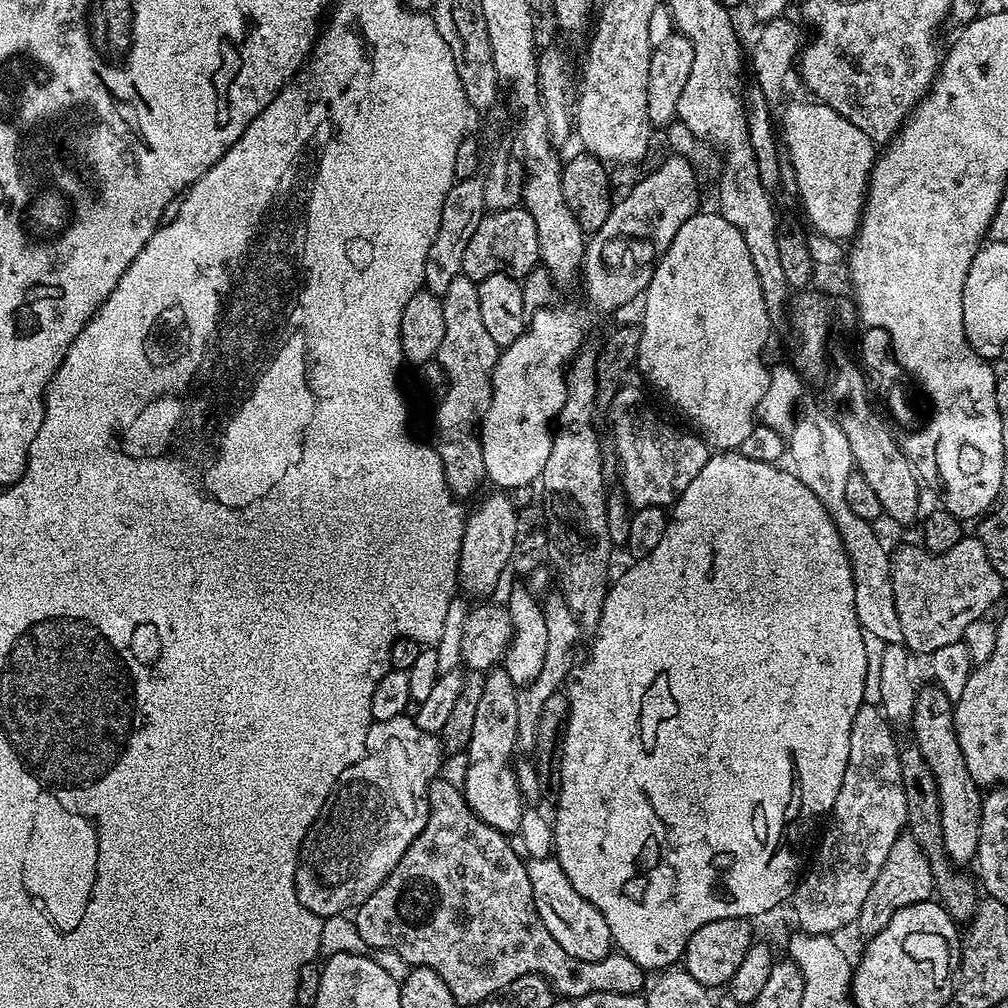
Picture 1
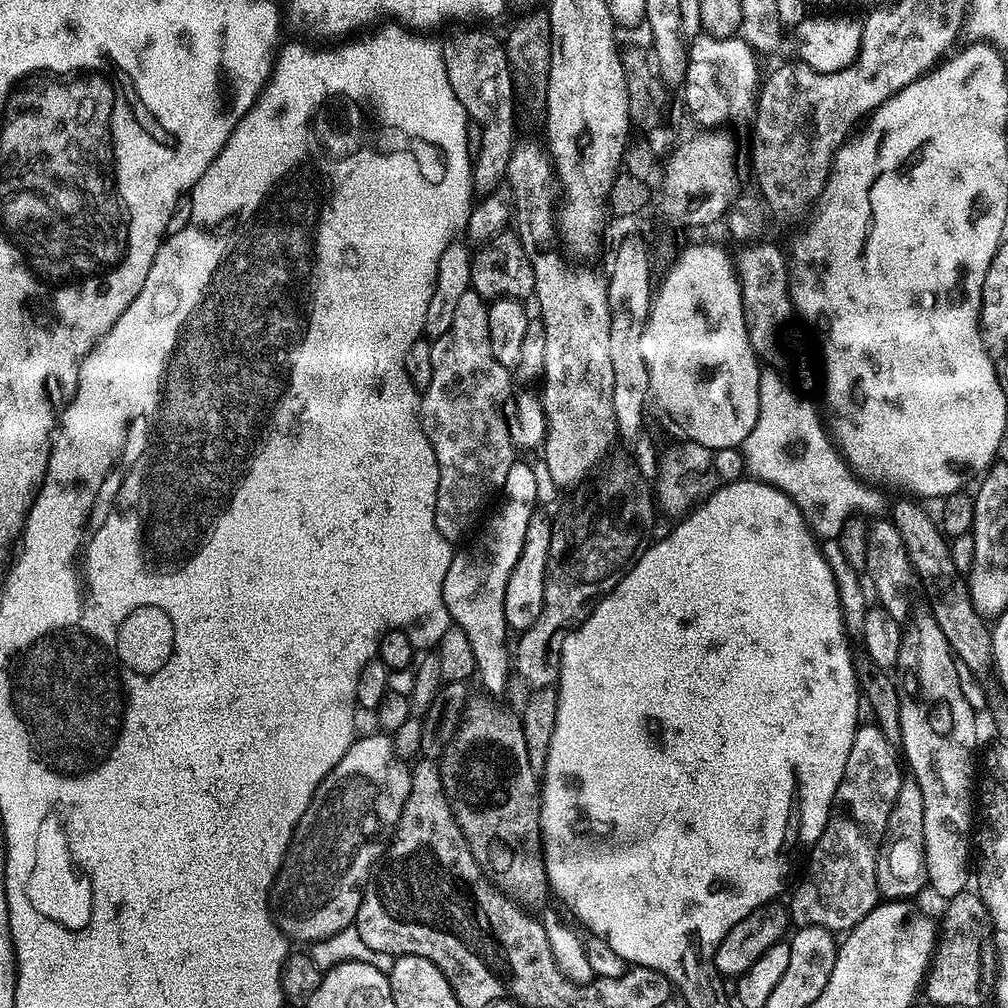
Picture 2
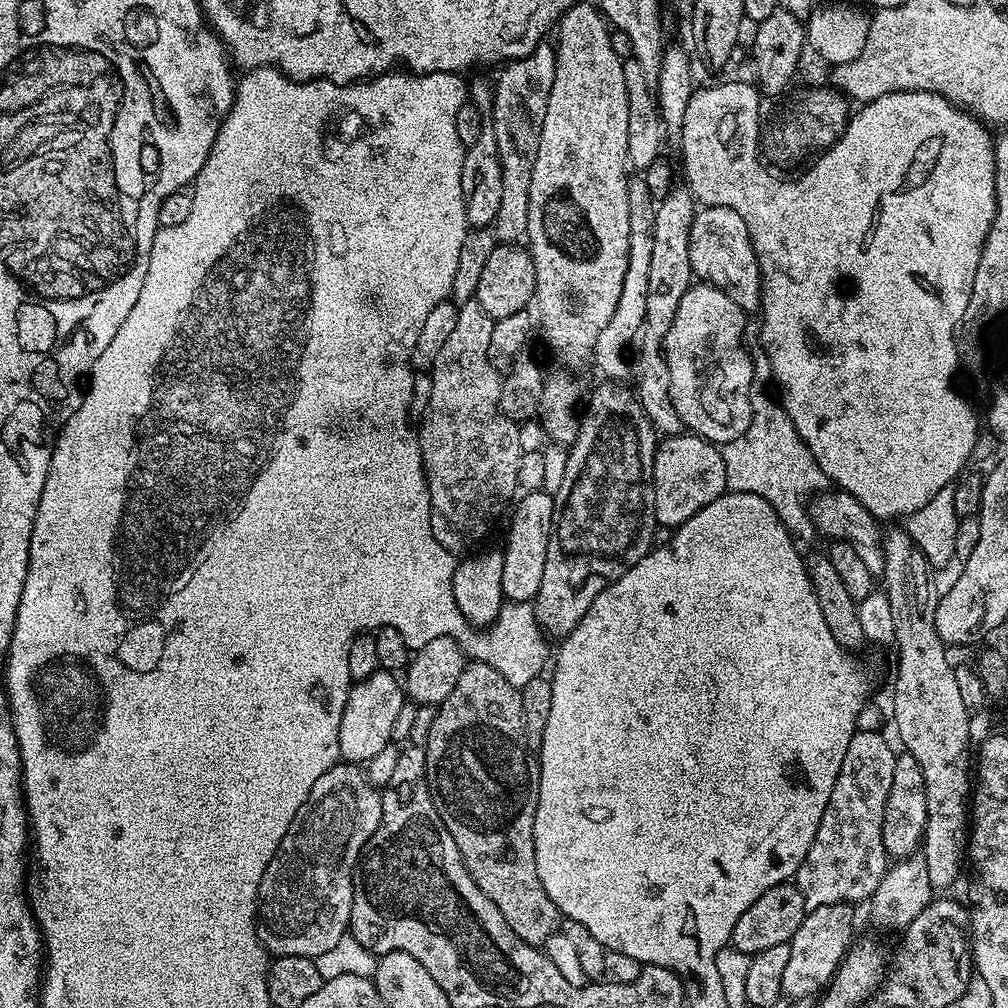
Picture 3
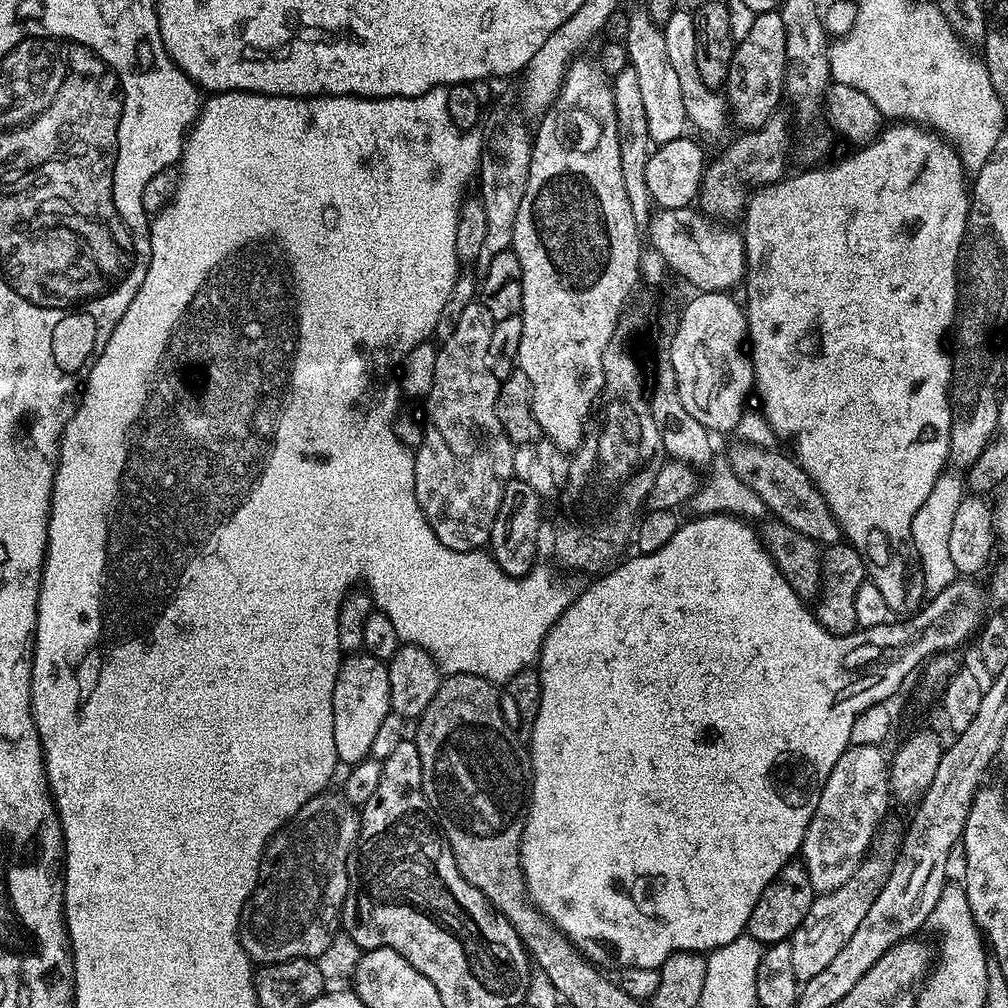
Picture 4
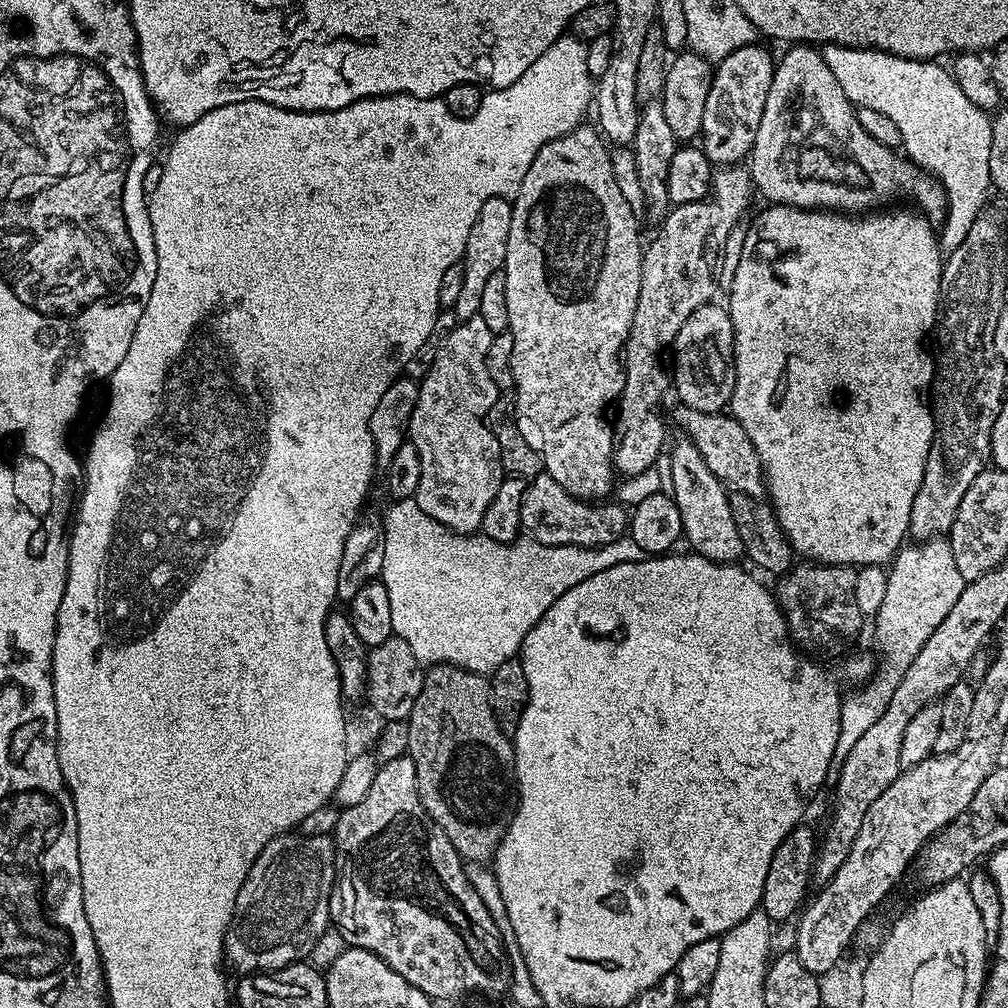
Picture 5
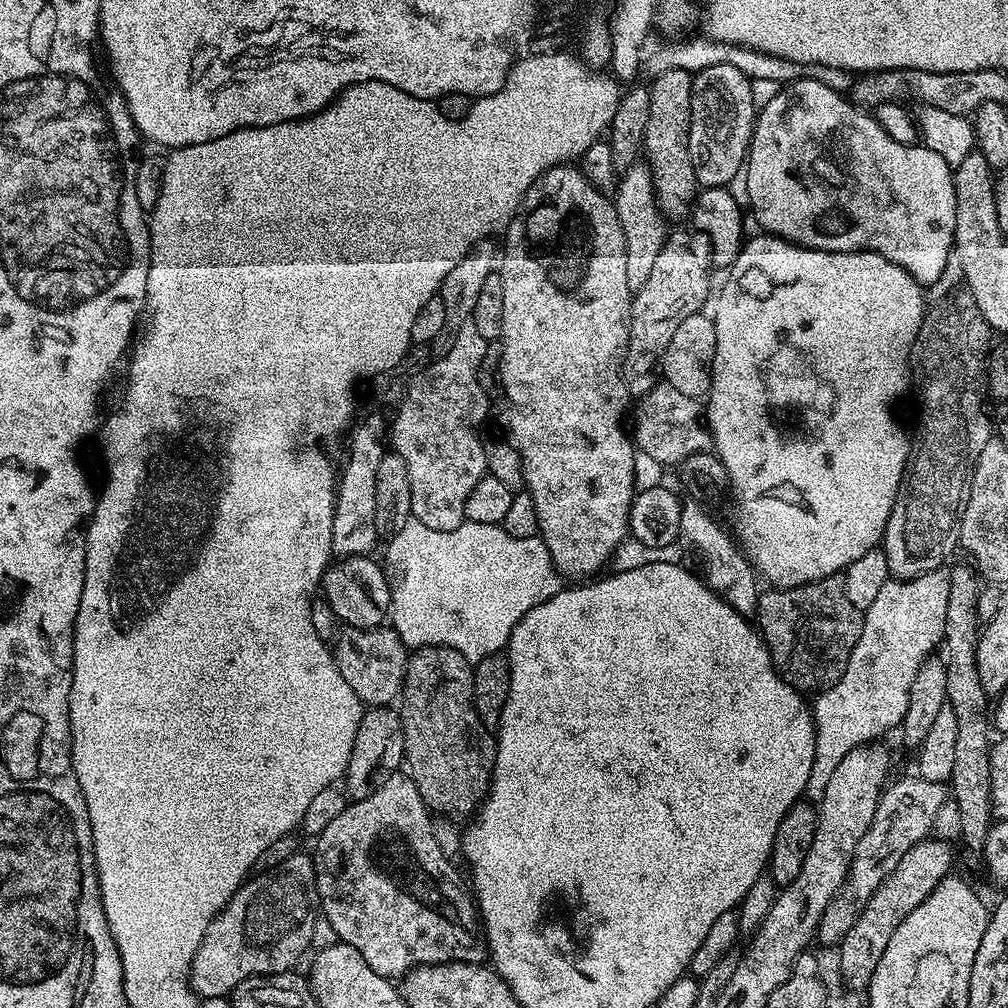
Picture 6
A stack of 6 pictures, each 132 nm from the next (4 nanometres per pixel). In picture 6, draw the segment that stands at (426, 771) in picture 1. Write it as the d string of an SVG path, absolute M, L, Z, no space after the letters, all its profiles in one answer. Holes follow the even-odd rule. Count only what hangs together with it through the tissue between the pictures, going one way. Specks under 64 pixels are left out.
M297 850L286 858L284 864L240 885L232 900L208 923L204 931L204 941L192 959L190 987L197 997L227 997L244 980L254 976L270 976L278 972L287 972L297 967L300 955L309 951L311 930L318 917L320 895L316 889L316 861L303 850Z

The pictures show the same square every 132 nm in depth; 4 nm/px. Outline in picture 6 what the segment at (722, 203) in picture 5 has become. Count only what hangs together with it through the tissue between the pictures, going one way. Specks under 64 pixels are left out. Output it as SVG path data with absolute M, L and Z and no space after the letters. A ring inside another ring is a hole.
M676 232L667 237L665 239L664 245L662 246L662 250L658 254L658 258L654 261L654 266L650 273L650 278L646 278L646 286L642 286L641 288L635 289L633 298L632 298L632 313L630 314L630 318L628 319L628 349L624 351L624 363L622 365L622 371L624 374L624 381L626 382L626 386L628 387L629 397L639 398L641 396L646 395L648 391L653 388L658 383L658 369L661 367L662 361L664 359L664 351L666 350L666 346L670 346L670 338L674 338L675 332L678 330L678 326L682 326L682 322L686 322L686 318L690 318L691 316L697 315L701 311L700 308L704 304L704 299L708 296L708 270L713 267L712 259L709 256L709 245L705 243L703 239L699 235L693 234L691 236L688 232Z

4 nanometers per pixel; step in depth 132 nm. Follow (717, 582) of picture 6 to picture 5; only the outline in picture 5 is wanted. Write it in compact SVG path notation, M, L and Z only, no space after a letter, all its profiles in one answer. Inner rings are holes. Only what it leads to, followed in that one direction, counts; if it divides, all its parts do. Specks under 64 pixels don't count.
M686 438L681 439L681 444L676 444L672 448L672 461L668 464L668 476L672 479L672 489L670 495L672 501L678 506L678 514L682 518L684 527L682 536L686 541L687 547L698 556L705 556L711 560L721 562L736 562L744 556L744 547L742 538L738 534L738 526L734 526L734 514L730 514L730 502L728 501L728 492L726 491L720 479L706 466L702 454Z

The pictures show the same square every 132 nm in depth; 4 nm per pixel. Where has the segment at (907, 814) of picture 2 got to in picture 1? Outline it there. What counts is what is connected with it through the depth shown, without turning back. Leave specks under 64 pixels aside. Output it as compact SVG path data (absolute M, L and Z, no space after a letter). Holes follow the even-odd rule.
M901 834L894 846L890 846L890 854L886 854L886 862L882 862L882 870L878 870L878 878L874 878L874 886L870 886L866 902L862 902L855 927L860 928L864 938L871 938L880 933L882 926L886 926L886 922L890 922L890 918L894 918L898 910L914 902L931 900L933 896L932 871L922 846L918 846L913 836Z

